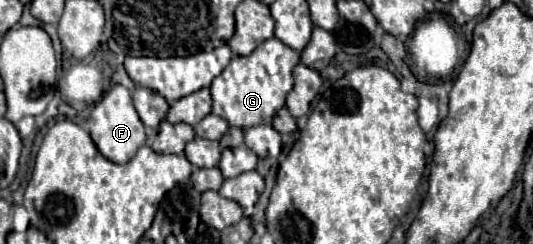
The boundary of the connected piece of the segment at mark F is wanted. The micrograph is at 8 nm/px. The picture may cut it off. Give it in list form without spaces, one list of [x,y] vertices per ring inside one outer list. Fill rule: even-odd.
[[[112,86],[104,94],[104,98],[94,106],[86,124],[88,124],[88,132],[90,132],[96,148],[100,150],[100,154],[116,164],[126,164],[128,160],[132,160],[134,154],[138,152],[138,148],[146,140],[144,124],[142,124],[142,120],[138,120],[138,112],[134,112],[132,94],[124,86]]]

